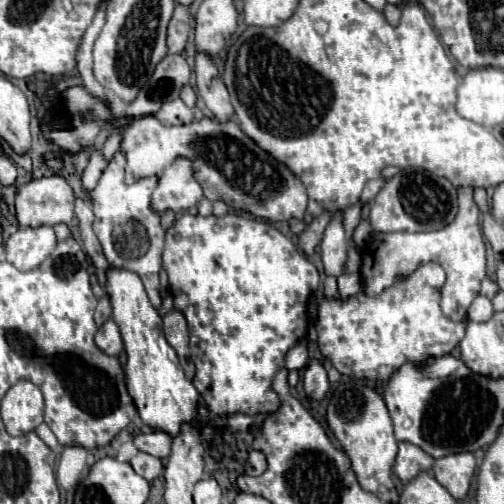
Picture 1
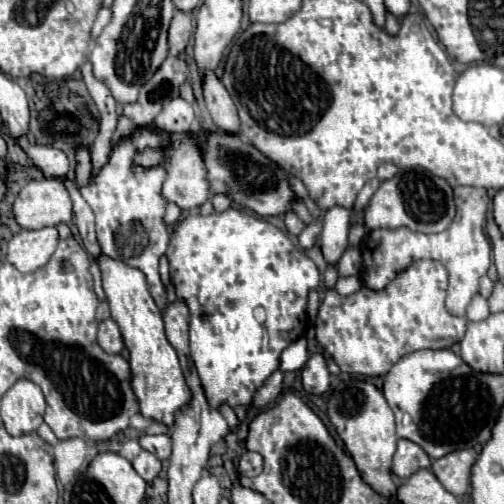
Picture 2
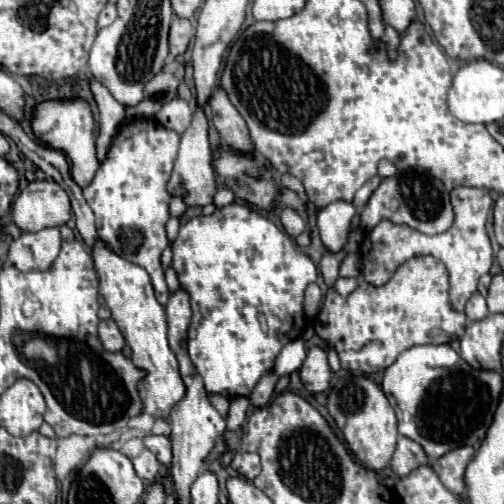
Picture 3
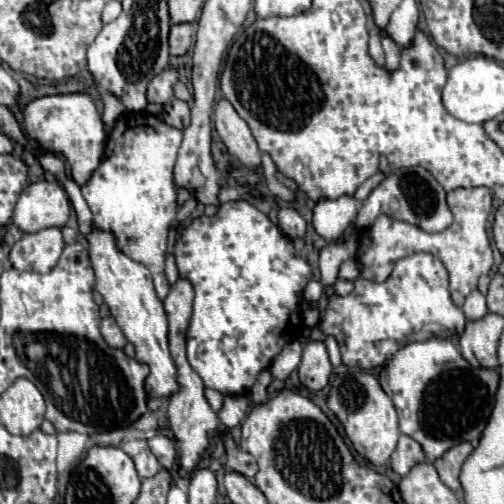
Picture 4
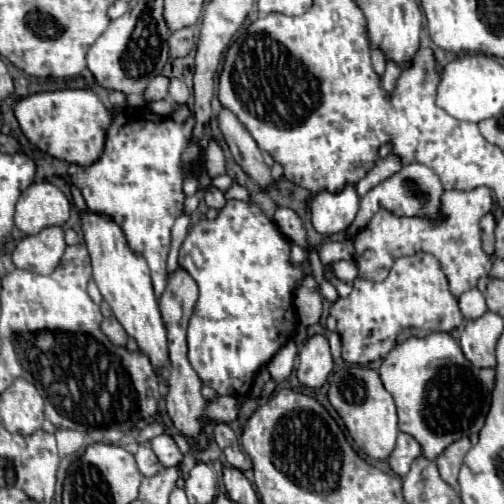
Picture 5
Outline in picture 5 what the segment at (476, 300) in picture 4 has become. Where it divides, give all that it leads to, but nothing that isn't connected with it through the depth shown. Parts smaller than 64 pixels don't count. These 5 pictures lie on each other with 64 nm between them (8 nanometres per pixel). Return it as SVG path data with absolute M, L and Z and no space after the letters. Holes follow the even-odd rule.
M472 288L468 292L464 292L460 298L458 298L458 304L460 304L460 310L462 310L462 316L466 320L476 320L480 318L488 308L486 308L486 300L484 300L484 294L478 290L478 288Z

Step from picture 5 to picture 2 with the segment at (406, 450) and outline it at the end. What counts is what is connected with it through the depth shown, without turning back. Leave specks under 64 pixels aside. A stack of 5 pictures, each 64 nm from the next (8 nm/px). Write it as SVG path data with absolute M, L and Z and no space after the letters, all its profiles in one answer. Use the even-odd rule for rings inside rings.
M398 440L398 450L392 462L392 472L400 476L402 480L406 480L408 476L412 476L412 472L418 472L420 468L430 468L428 454L410 440Z

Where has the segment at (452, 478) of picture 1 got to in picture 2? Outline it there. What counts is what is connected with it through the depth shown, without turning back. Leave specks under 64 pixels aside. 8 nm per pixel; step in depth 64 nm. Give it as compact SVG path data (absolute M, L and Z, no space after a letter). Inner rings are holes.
M456 450L432 462L432 472L440 484L454 496L464 496L470 486L470 470L476 462L474 450Z

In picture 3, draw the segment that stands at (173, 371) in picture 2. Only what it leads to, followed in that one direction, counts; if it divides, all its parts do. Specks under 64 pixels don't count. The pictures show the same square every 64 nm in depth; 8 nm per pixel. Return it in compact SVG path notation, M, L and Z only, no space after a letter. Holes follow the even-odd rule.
M100 240L92 248L94 266L100 280L100 294L112 312L112 320L118 324L126 344L132 348L132 362L136 368L144 370L146 376L138 384L142 408L154 418L168 418L170 408L176 406L186 396L186 386L178 372L178 360L168 346L166 338L166 314L164 308L154 298L150 276L144 268L116 256Z

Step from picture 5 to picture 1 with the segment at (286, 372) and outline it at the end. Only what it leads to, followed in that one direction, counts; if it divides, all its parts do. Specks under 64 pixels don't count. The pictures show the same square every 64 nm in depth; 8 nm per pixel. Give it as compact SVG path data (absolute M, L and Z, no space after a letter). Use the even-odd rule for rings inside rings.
M306 340L296 344L288 354L286 354L286 368L288 370L300 370L308 362L308 350L306 350Z

